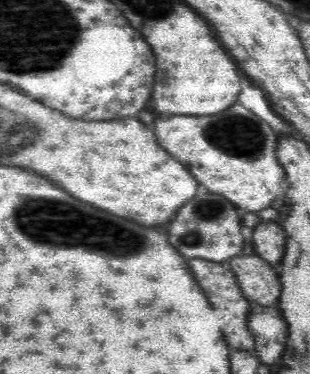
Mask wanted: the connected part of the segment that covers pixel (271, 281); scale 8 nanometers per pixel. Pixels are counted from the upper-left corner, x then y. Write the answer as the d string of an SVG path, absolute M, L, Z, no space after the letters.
M257 254L237 255L224 262L236 278L240 292L252 304L276 306L282 285L265 260Z

